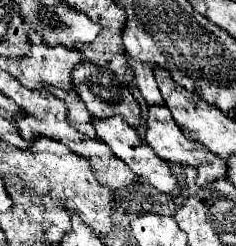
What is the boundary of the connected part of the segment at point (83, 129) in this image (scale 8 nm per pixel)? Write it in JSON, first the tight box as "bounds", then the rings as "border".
{"bounds":[48,87,96,137],"border":[[[50,87],[48,89],[52,95],[58,95],[58,99],[64,99],[66,101],[66,107],[68,107],[68,123],[78,129],[80,133],[88,135],[88,137],[96,137],[96,131],[90,123],[90,113],[86,111],[86,105],[82,105],[82,101],[78,101],[78,97],[74,97],[74,91],[62,91],[62,89],[54,89]]]}

